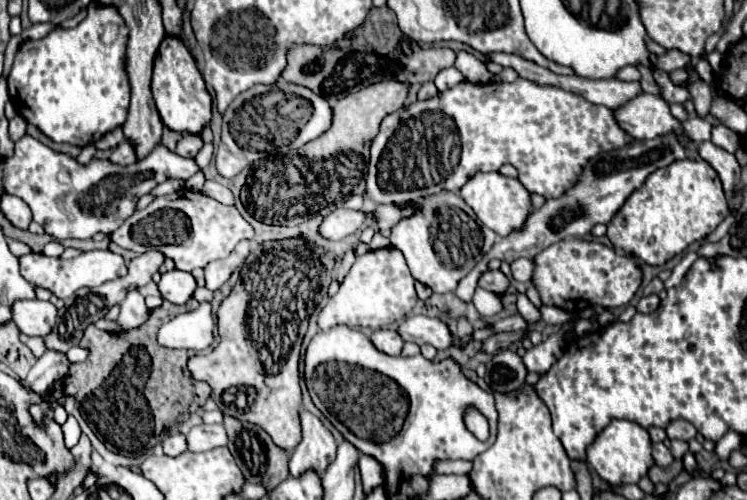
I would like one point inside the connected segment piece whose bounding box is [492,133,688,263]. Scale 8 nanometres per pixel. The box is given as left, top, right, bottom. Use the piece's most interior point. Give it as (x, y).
(605, 183)

